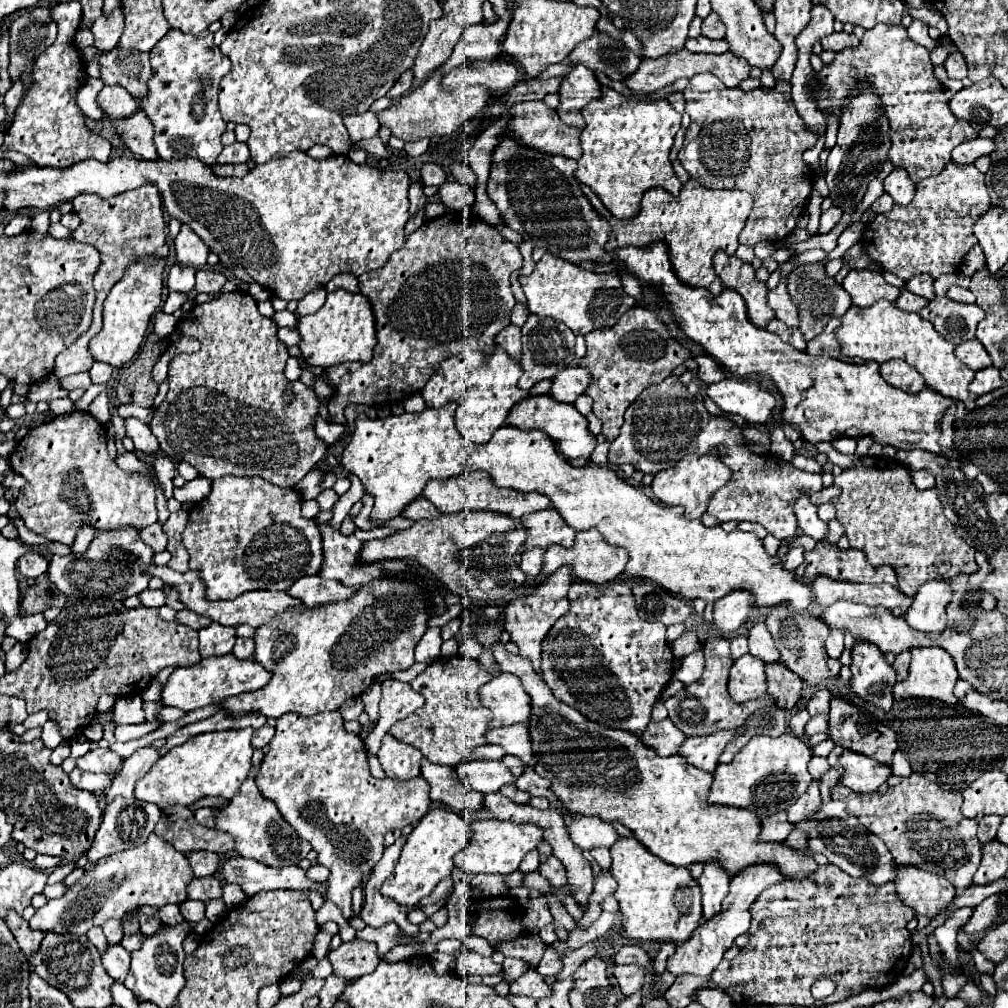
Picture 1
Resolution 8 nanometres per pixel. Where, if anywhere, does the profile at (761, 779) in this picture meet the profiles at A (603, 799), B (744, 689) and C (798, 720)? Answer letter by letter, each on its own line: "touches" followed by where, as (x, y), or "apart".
A: touches (729, 805)
B: apart
C: touches (795, 734)

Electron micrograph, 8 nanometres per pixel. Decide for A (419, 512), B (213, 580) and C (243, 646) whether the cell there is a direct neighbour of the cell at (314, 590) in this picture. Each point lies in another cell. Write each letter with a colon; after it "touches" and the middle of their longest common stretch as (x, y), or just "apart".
A: apart
B: touches (300, 578)
C: apart

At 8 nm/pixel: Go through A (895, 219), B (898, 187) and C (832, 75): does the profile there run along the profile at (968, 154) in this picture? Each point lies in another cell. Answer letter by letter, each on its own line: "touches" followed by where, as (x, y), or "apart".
A: touches (962, 164)
B: apart
C: touches (958, 144)

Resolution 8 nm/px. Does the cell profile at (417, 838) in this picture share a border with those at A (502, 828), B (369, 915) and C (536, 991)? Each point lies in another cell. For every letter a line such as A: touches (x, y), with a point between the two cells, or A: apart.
A: touches (464, 846)
B: touches (390, 874)
C: apart

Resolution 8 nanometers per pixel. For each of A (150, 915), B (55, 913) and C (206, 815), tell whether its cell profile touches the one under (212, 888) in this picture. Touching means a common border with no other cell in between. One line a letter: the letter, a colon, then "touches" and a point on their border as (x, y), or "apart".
A: apart
B: touches (187, 887)
C: apart

